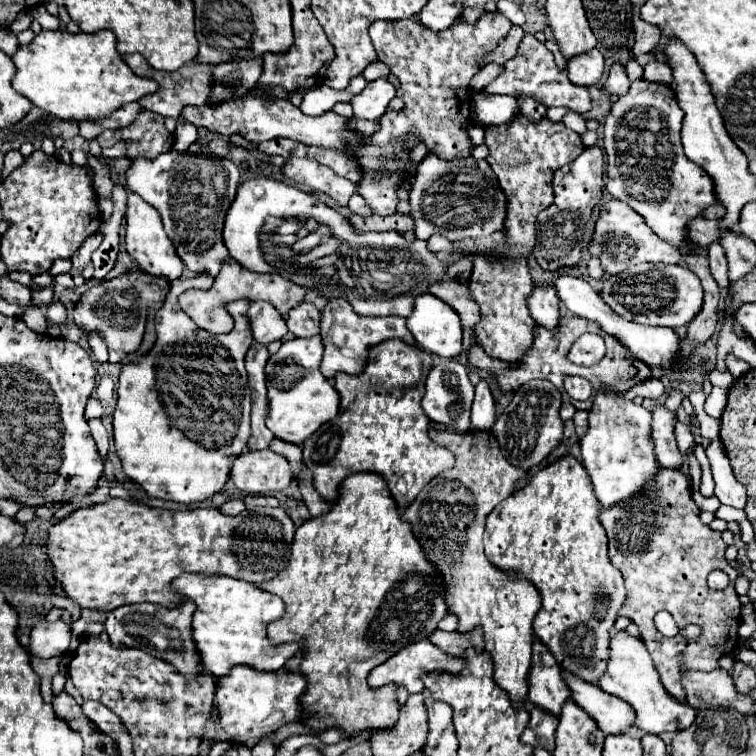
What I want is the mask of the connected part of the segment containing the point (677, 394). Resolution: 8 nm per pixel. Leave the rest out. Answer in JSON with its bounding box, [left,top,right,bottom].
[664,388,686,412]

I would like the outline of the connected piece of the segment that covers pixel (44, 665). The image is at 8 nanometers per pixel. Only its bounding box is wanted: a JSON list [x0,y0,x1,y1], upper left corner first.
[30,658,60,702]

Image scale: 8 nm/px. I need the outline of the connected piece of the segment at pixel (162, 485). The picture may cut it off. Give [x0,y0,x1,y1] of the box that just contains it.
[114,276,252,504]

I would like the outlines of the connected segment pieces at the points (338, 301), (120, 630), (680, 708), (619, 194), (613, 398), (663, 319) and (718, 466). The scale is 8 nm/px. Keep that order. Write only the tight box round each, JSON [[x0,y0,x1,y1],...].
[[320,298,416,380],[104,602,202,678],[598,632,696,734],[604,78,716,248],[582,388,658,506],[602,264,704,330],[706,440,746,510]]

